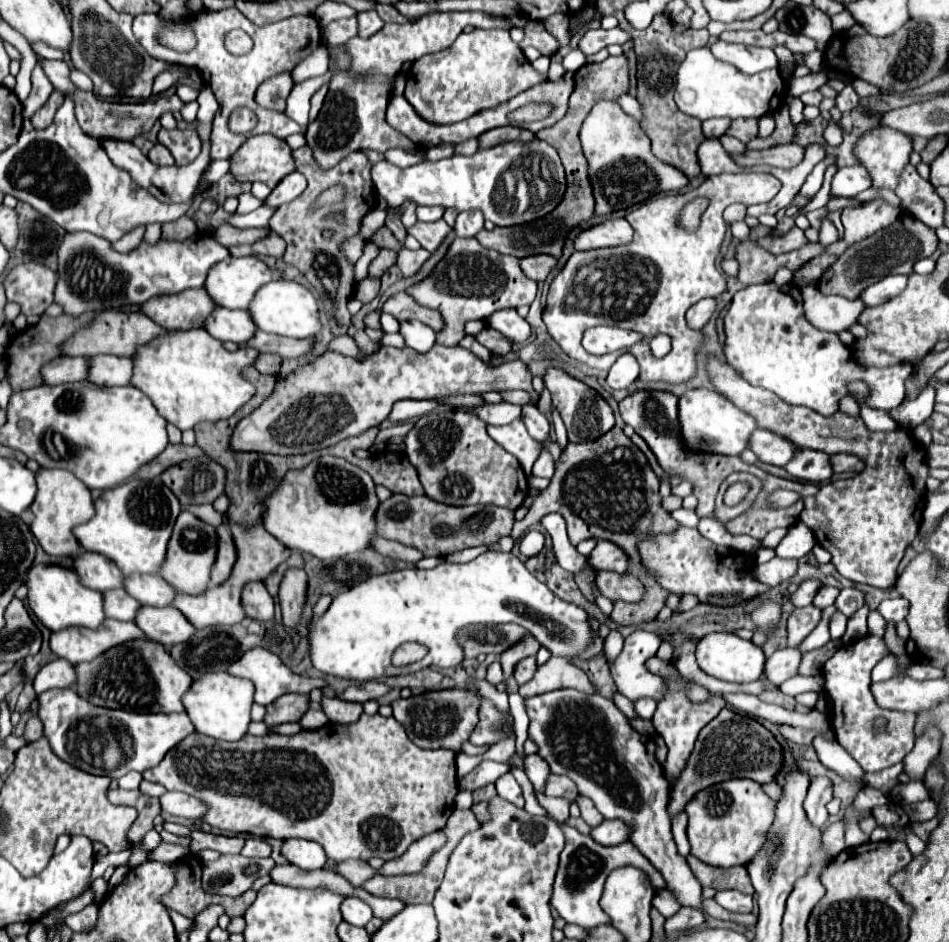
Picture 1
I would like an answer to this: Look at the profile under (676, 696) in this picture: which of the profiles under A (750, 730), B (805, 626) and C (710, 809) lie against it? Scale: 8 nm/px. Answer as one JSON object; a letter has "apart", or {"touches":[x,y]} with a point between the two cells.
{"A":{"touches":[696,740]},"B":"apart","C":"apart"}

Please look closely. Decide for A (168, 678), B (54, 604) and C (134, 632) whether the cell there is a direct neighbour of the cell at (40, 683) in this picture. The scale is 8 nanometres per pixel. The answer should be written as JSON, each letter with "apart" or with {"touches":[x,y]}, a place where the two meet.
{"A":{"touches":[76,674]},"B":"apart","C":{"touches":[66,660]}}

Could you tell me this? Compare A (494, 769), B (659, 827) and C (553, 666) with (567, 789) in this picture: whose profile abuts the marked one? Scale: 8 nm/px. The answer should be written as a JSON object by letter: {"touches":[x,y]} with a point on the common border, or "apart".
{"A":"apart","B":{"touches":[569,778]},"C":"apart"}

